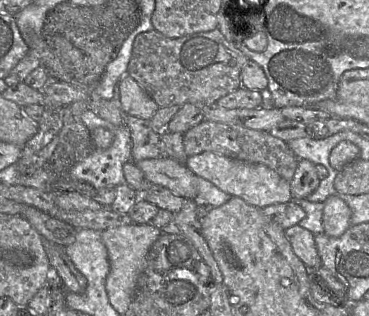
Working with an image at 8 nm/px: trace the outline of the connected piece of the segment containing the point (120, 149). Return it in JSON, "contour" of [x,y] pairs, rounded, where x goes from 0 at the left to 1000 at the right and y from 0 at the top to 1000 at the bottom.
{"contour":[[[249,345],[230,351],[220,373],[244,421],[266,402],[293,408],[306,424],[306,449],[285,475],[252,468],[233,500],[195,528],[190,541],[195,563],[236,576],[263,601],[339,582],[333,525],[355,509],[347,399],[341,392],[309,399],[271,373]]]}

